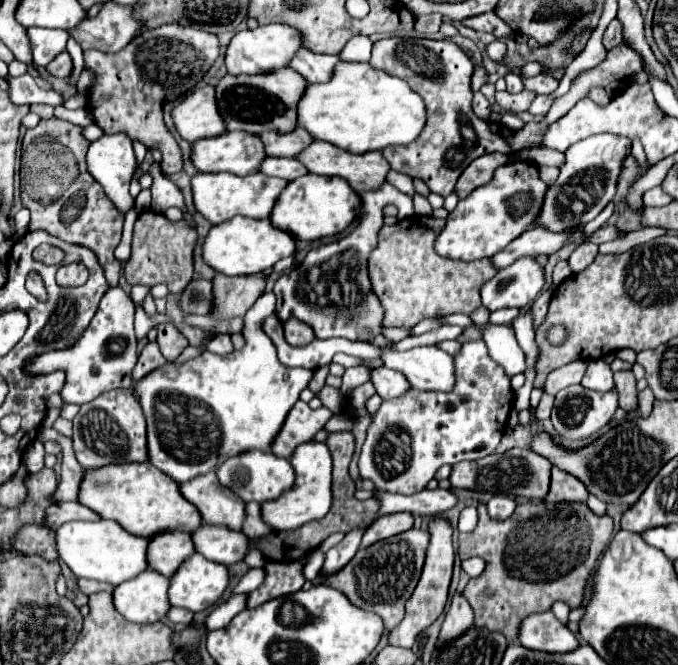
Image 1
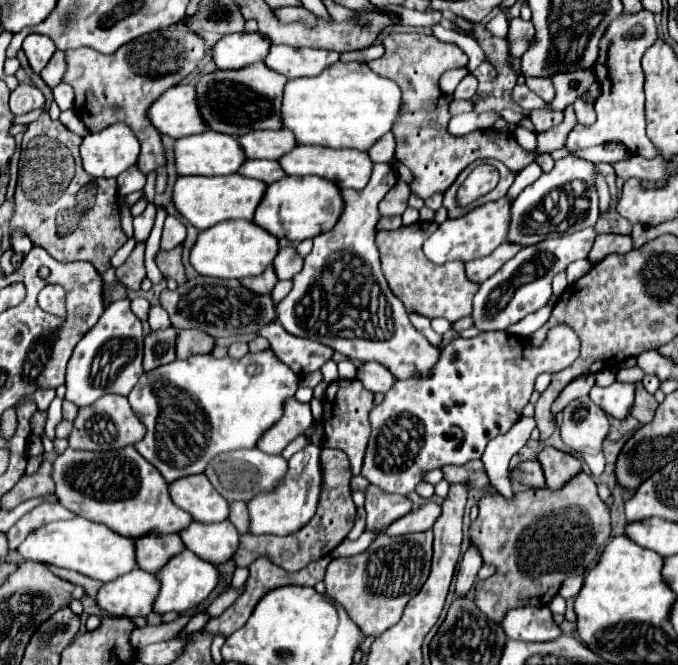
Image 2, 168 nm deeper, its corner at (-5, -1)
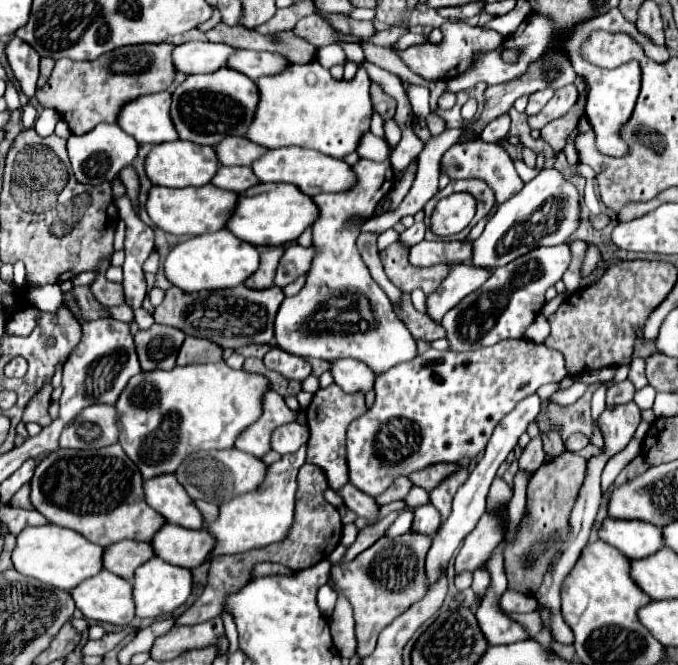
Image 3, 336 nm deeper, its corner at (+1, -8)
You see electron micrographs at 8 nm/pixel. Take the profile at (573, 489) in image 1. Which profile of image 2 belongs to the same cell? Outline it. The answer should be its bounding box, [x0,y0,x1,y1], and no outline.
[537,447,581,489]

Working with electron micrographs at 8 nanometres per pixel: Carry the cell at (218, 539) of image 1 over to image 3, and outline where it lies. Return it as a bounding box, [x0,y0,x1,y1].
[151,524,217,570]

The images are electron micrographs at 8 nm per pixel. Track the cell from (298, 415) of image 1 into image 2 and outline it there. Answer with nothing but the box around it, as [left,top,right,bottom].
[257,397,313,455]

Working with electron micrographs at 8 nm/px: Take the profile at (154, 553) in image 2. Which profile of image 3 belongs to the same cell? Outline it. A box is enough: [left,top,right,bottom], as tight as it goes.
[105,540,155,580]

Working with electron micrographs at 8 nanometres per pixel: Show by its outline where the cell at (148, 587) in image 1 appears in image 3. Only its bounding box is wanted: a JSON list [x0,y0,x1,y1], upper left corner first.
[71,570,135,626]

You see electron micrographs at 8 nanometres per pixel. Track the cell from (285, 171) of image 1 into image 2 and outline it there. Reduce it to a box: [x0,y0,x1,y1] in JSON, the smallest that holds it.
[239,159,285,185]

